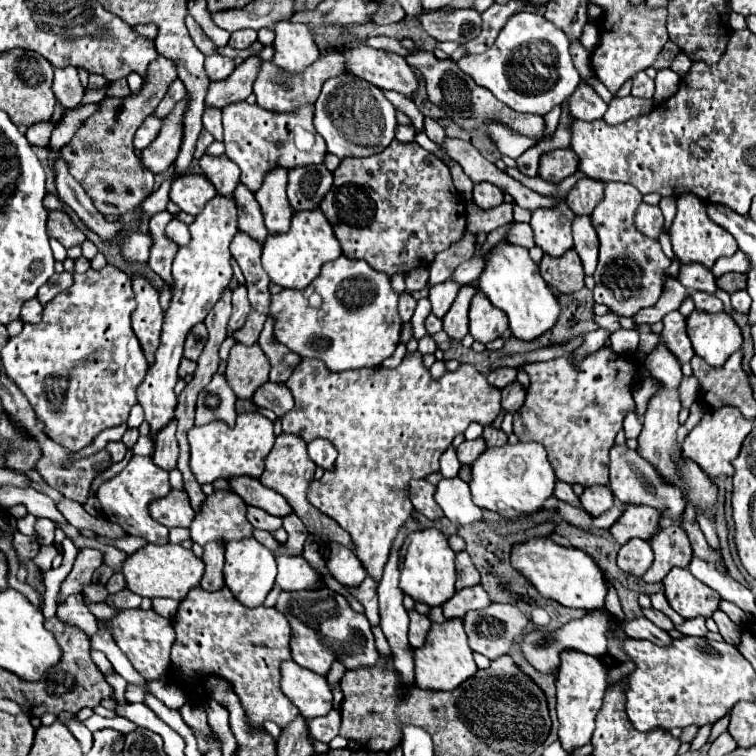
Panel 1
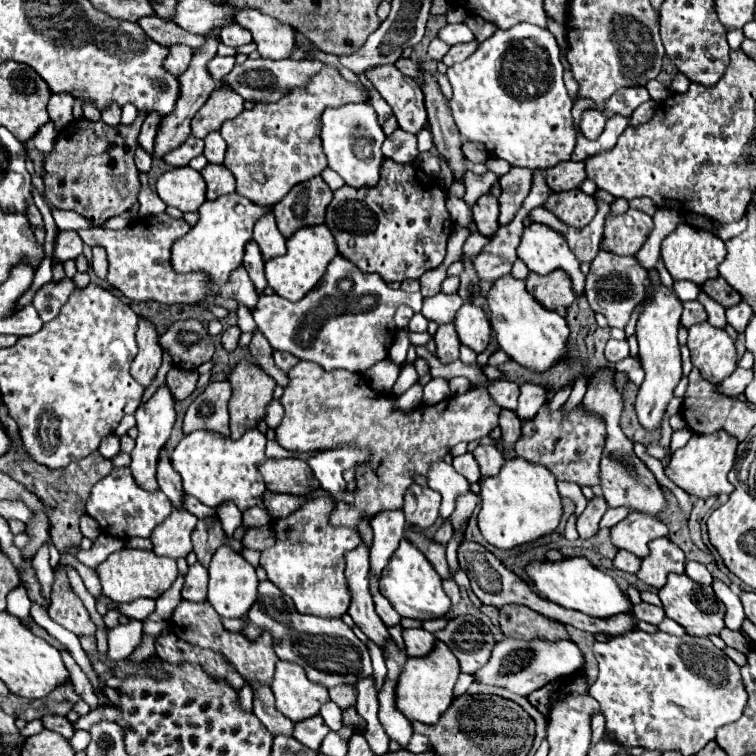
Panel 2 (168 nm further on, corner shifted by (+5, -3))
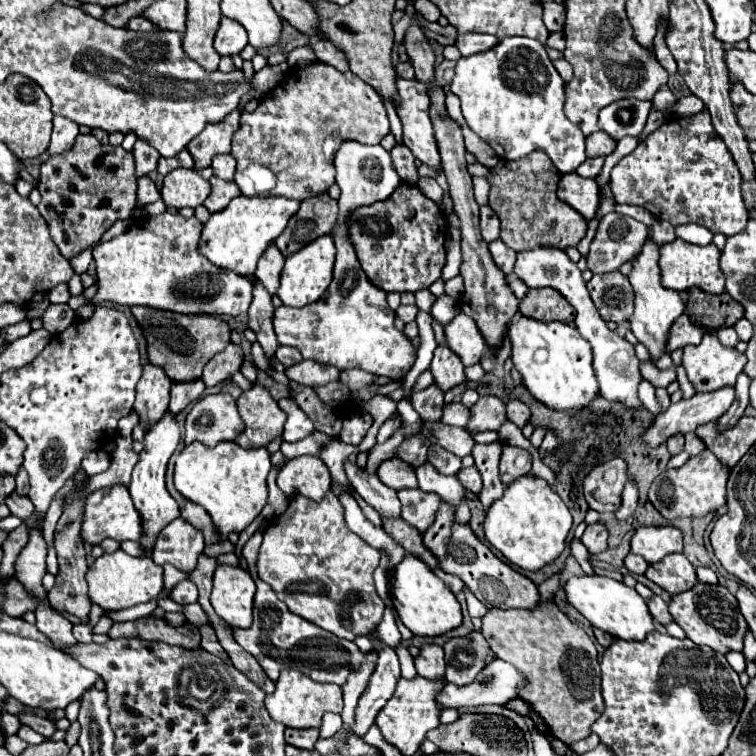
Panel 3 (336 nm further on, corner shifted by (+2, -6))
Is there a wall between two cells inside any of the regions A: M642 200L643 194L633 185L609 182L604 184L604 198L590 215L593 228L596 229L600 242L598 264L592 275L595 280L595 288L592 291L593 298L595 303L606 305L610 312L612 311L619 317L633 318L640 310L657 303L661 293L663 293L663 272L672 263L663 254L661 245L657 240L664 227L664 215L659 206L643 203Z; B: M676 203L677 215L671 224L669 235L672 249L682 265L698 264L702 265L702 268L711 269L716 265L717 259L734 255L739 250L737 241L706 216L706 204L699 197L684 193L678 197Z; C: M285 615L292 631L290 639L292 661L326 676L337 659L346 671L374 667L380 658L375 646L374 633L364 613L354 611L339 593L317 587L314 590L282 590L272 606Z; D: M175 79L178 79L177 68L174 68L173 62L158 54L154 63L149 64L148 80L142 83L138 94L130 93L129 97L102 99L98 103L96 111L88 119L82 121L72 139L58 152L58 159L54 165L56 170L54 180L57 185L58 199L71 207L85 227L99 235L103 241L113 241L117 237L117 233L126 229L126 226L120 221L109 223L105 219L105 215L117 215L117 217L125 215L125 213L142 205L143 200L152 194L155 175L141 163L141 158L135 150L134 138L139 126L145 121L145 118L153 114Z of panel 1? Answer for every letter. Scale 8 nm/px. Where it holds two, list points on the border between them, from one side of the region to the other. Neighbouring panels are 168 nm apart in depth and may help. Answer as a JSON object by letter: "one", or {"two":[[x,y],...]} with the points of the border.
{"A":{"two":[[641,201],[633,214],[633,226],[646,236],[656,239]]},"B":"one","C":"one","D":{"two":[[58,152],[67,166],[69,174],[84,190],[96,210],[104,215]]}}

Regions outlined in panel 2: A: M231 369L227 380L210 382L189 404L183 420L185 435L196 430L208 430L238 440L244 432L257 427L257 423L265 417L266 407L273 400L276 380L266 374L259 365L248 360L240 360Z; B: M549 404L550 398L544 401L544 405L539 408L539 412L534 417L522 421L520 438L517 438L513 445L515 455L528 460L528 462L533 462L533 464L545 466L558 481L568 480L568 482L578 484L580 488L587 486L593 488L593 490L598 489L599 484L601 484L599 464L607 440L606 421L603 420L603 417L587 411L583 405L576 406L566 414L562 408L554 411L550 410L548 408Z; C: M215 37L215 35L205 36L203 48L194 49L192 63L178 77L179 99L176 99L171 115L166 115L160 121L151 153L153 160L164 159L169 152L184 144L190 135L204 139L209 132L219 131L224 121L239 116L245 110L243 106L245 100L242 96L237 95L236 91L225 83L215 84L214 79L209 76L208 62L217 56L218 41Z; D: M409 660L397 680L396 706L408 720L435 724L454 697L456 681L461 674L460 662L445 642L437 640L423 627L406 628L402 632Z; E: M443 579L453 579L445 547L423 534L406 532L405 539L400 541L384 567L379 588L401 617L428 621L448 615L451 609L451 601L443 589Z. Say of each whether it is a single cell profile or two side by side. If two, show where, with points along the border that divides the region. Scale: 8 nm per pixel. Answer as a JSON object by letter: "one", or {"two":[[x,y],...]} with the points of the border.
{"A":{"two":[[227,380],[231,387],[231,394],[227,401],[230,436]]},"B":"one","C":{"two":[[217,86],[211,91],[191,118],[191,134]]},"D":{"two":[[436,639],[427,654],[409,657]]},"E":{"two":[[405,539],[412,542],[419,549],[442,579]]}}

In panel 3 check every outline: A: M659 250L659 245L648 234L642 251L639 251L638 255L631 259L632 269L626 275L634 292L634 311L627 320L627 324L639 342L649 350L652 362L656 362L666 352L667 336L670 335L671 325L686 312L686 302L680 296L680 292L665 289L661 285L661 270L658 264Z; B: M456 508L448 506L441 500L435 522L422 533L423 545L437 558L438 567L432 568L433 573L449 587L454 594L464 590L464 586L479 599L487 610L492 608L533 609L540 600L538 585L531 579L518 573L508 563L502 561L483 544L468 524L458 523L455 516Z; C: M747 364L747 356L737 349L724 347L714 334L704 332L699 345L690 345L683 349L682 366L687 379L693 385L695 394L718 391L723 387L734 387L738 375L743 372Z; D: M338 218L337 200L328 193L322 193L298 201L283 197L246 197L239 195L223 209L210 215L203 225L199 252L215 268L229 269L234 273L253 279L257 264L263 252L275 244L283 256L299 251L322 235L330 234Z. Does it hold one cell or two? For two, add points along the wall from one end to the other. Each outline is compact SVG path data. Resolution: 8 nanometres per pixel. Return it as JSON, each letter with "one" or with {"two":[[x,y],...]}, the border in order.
{"A":"one","B":{"two":[[438,565],[442,570],[456,575],[464,585]]},"C":"one","D":{"two":[[301,201],[298,209],[290,217],[284,229],[274,239],[274,243]]}}

